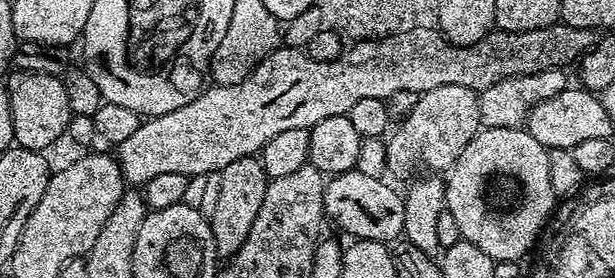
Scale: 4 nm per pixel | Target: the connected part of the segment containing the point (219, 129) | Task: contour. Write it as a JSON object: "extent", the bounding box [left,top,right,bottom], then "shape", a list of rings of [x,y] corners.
{"extent":[115,22,598,186],"shape":[[[560,22],[547,26],[543,30],[526,32],[502,32],[494,30],[485,35],[478,44],[452,44],[441,35],[437,28],[407,30],[394,36],[382,36],[380,40],[356,41],[335,62],[315,62],[308,51],[300,48],[278,46],[265,56],[260,64],[237,84],[219,84],[206,87],[187,106],[142,119],[139,130],[127,138],[127,142],[116,145],[115,155],[121,163],[121,173],[133,186],[144,186],[158,174],[183,174],[184,176],[208,176],[219,174],[235,158],[257,156],[275,134],[283,130],[313,128],[323,118],[346,115],[355,102],[362,98],[386,100],[399,90],[411,90],[418,94],[435,90],[435,86],[467,86],[480,90],[503,82],[503,78],[537,74],[539,70],[552,68],[568,69],[569,64],[576,65],[595,47],[598,33],[591,30],[579,30]]]}

